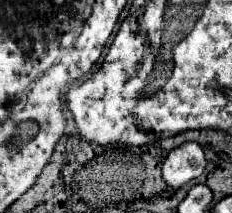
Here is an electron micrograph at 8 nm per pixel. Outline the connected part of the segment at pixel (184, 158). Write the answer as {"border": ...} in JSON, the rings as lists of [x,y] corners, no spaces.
{"border":[[[187,141],[181,143],[179,147],[171,149],[169,155],[163,161],[163,179],[169,187],[179,189],[185,183],[189,183],[191,179],[199,177],[205,169],[205,155],[199,143],[195,141]]]}

